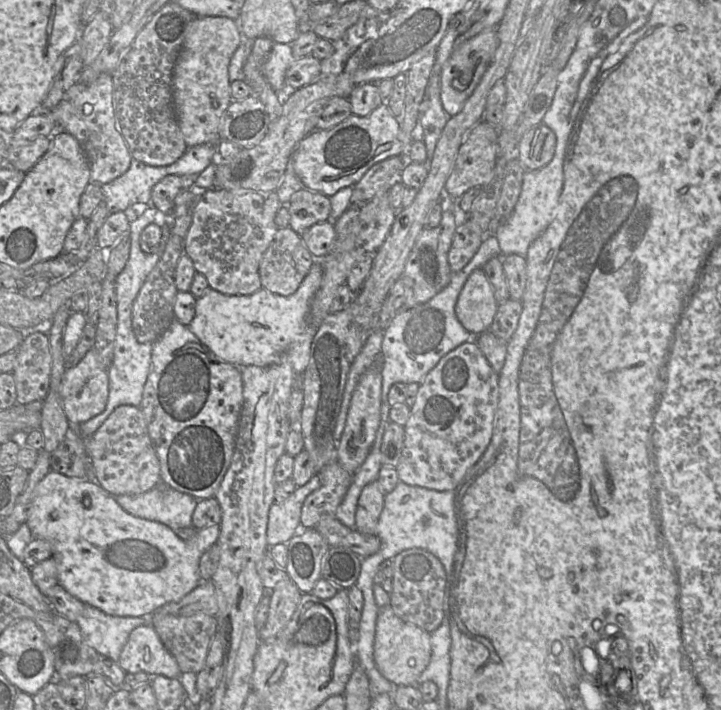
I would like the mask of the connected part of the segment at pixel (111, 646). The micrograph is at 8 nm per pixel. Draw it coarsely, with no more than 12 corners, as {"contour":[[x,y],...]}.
{"contour":[[84,604],[86,643],[118,662],[131,631],[150,616],[114,616]]}

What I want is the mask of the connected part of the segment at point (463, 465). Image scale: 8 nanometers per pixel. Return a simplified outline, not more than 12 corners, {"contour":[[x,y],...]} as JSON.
{"contour":[[475,338],[421,382],[399,481],[455,491],[491,441],[498,374]]}

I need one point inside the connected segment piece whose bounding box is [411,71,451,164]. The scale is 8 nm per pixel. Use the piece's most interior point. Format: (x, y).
(432, 119)

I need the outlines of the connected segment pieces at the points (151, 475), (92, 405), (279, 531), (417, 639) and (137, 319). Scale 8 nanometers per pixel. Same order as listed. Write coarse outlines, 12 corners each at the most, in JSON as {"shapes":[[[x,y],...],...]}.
{"shapes":[[[116,407],[84,440],[112,496],[161,482],[140,407]],[[95,348],[66,367],[60,395],[68,421],[100,414],[108,369]],[[317,475],[269,510],[268,547],[286,544],[302,528],[306,497]],[[380,607],[373,658],[395,687],[418,686],[430,633]],[[172,233],[133,302],[139,343],[175,319],[175,273],[184,240]]]}

